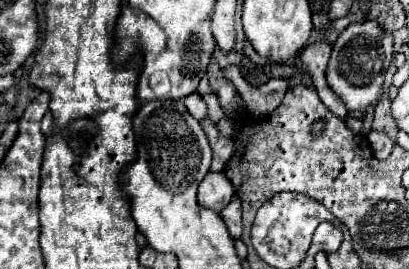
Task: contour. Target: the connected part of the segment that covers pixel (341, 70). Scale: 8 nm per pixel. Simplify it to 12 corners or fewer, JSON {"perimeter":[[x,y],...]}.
{"perimeter":[[375,20],[351,24],[327,66],[349,112],[375,106],[393,36]]}

